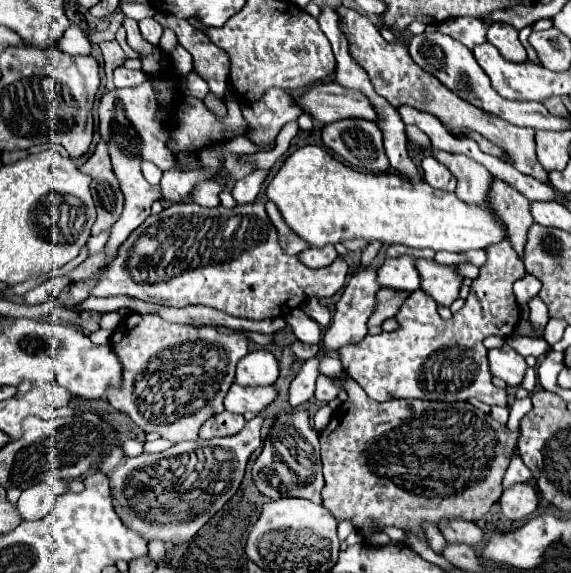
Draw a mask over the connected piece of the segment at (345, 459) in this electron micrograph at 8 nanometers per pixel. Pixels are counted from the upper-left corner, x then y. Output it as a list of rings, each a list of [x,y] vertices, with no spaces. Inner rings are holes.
[[[345,371],[335,375],[335,379],[341,381],[341,389],[347,393],[347,399],[343,405],[337,407],[329,425],[319,435],[321,457],[323,457],[323,477],[325,477],[323,505],[335,515],[335,519],[339,519],[339,521],[351,519],[359,531],[369,531],[373,525],[385,525],[385,527],[395,525],[395,527],[409,529],[411,533],[425,539],[425,533],[421,531],[421,521],[431,521],[435,525],[445,517],[463,517],[465,521],[479,521],[491,509],[491,505],[495,501],[499,501],[499,497],[503,493],[503,487],[501,487],[503,475],[507,471],[511,455],[515,453],[515,447],[519,441],[519,431],[509,431],[505,425],[499,425],[489,413],[483,413],[481,409],[473,407],[471,403],[437,403],[437,401],[419,401],[419,399],[411,399],[411,401],[409,399],[391,399],[387,403],[377,403],[377,401],[369,399],[367,393],[349,375],[345,375]],[[437,483],[449,483],[449,491],[445,491]]]

